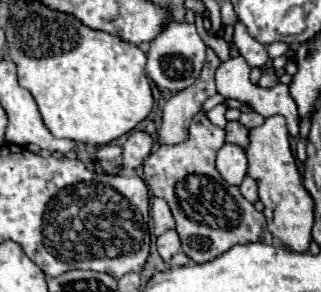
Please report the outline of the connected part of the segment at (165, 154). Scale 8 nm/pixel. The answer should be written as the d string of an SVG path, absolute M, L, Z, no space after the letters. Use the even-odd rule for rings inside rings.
M199 112L193 116L191 126L189 126L189 140L177 146L157 146L149 158L143 164L145 172L145 182L153 196L163 198L177 222L177 232L183 244L183 252L193 260L193 262L209 262L223 252L227 252L235 244L247 244L247 242L265 242L271 244L271 232L267 230L267 222L263 212L257 212L251 202L243 198L237 186L229 186L221 174L215 168L215 154L217 150L225 144L225 128L220 128L211 124L211 120L205 116L205 112Z

